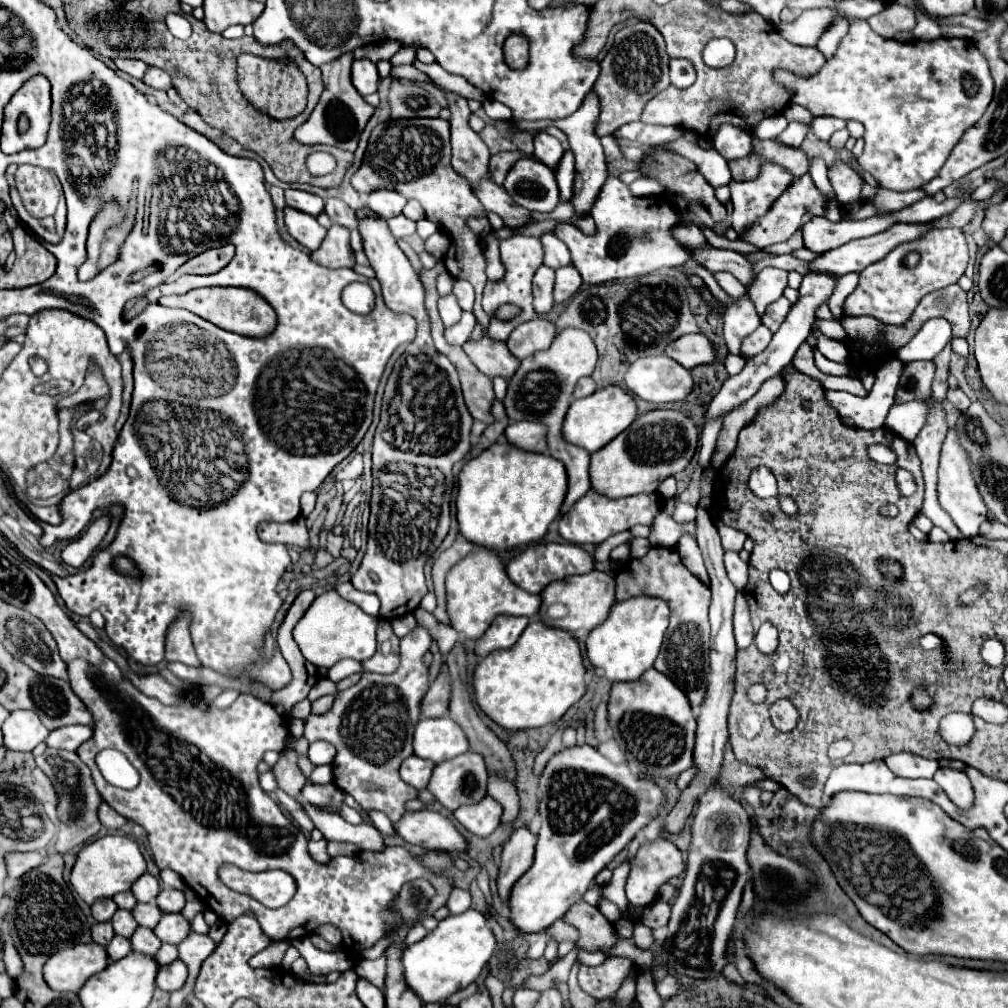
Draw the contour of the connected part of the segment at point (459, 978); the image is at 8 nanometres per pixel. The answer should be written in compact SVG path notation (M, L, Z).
M467 909L461 915L449 915L443 921L439 921L439 925L431 933L427 933L421 941L407 947L403 955L407 985L425 1003L445 1001L445 997L453 995L457 989L467 987L481 975L493 951L495 951L493 931L487 925L487 919L477 909Z

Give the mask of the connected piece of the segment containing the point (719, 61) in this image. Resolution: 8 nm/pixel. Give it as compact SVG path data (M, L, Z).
M711 39L709 45L703 49L703 61L711 67L725 67L733 61L735 47L727 39Z

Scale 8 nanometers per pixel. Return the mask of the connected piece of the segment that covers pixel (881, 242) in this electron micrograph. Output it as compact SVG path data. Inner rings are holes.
M897 223L893 227L889 227L887 231L883 233L877 233L877 235L871 235L871 237L865 237L865 239L855 239L847 245L841 245L837 249L831 249L823 255L819 255L815 261L809 263L809 271L815 271L815 273L831 273L831 277L843 277L847 273L861 273L867 265L883 259L893 247L897 247L899 243L905 243L905 241L913 241L913 239L919 239L923 233L927 233L931 227L927 225L905 225L905 223Z

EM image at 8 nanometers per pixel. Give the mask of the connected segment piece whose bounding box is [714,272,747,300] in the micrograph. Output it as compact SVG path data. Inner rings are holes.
M728 272L715 273L714 277L722 289L735 300L747 293L747 288Z

